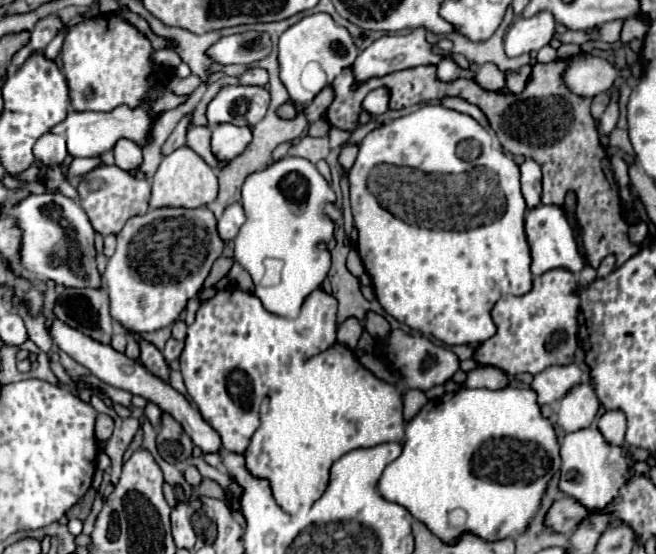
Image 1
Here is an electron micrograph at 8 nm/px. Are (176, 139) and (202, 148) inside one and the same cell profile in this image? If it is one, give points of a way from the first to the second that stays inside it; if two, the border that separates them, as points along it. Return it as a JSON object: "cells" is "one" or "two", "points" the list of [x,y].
{"cells":"two","points":[[187,144],[186,136],[189,125],[191,123]]}

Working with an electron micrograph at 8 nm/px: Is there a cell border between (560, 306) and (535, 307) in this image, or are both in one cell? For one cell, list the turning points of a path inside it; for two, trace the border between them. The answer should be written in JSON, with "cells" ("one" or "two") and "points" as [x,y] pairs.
{"cells":"one","points":[[547,301]]}

